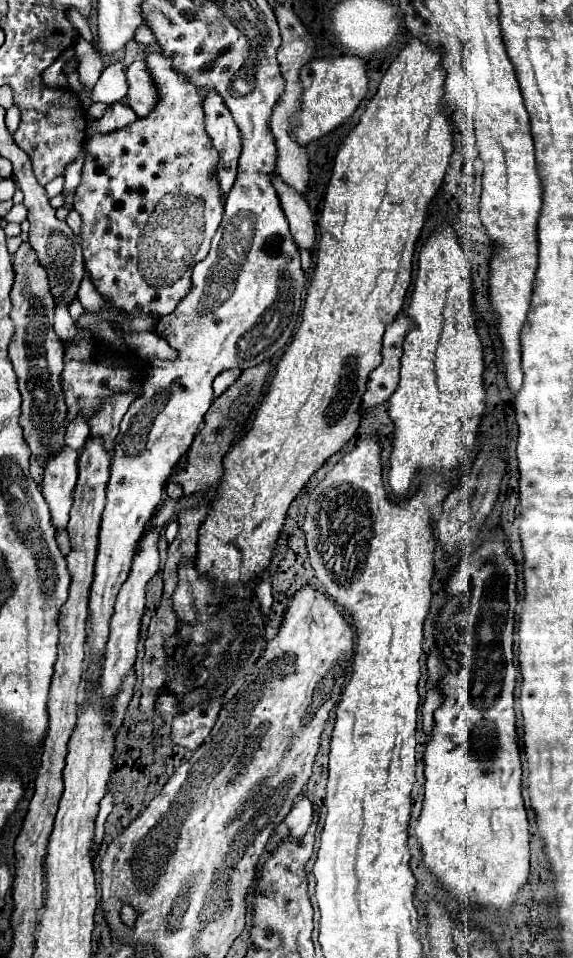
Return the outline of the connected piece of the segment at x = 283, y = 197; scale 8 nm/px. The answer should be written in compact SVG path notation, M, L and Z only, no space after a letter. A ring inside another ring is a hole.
M273 175L271 183L277 191L277 197L279 197L281 209L287 217L293 239L297 241L299 247L311 249L313 241L315 241L315 229L313 229L311 211L309 211L305 199L293 187L285 185L285 181L281 181L281 177L277 177L277 175Z

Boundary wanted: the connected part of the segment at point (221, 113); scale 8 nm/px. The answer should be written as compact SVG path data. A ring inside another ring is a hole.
M209 93L203 101L205 109L205 129L213 147L219 151L219 163L215 169L215 179L221 185L221 193L227 195L237 179L237 163L241 155L241 137L239 129L223 105L223 99L217 93Z

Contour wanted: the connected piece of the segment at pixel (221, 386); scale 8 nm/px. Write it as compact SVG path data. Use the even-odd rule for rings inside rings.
M229 369L229 371L225 371L225 373L221 373L221 375L217 375L217 379L215 379L215 383L213 383L213 389L215 389L215 397L219 397L221 393L225 393L225 389L237 379L241 375L241 371L239 369Z

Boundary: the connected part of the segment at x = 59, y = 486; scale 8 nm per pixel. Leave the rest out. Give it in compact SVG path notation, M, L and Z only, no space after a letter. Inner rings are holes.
M61 449L57 457L45 463L43 497L51 509L51 521L57 529L65 529L69 521L69 511L73 505L73 489L77 483L77 459L75 449Z

